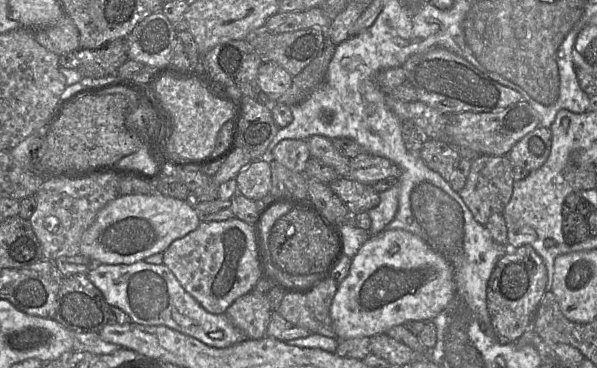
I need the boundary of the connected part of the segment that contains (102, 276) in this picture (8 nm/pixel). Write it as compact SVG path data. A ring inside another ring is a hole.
M144 261L129 265L100 264L96 267L90 266L87 277L102 292L105 301L110 306L123 310L131 322L164 325L215 348L227 348L247 340L247 336L232 324L225 313L212 314L206 311L164 264L154 265ZM214 331L222 331L223 338L211 338L210 333Z

